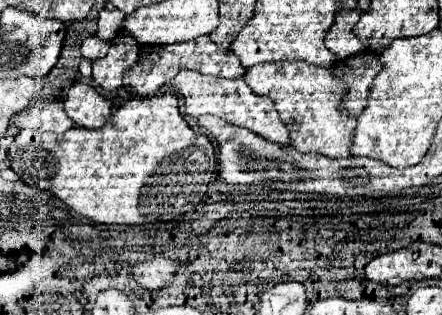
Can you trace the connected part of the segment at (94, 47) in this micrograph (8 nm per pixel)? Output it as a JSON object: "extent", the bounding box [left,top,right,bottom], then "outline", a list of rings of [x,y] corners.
{"extent":[82,36,110,60],"outline":[[[90,36],[82,42],[82,56],[88,60],[98,60],[98,58],[104,58],[104,54],[108,54],[108,48],[110,48],[110,42],[100,40],[98,36]]]}

